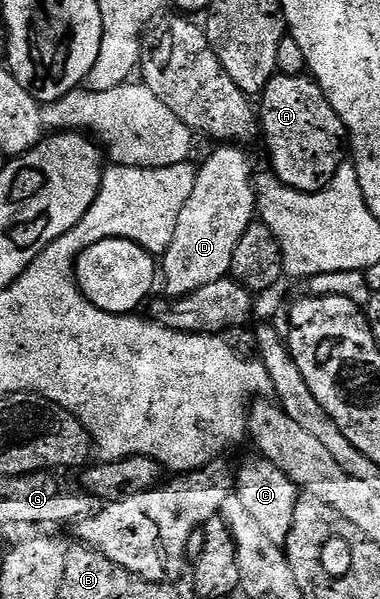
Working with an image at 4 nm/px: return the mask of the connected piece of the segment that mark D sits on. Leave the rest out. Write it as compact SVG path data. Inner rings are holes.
M223 143L206 161L196 168L196 182L180 218L176 222L176 234L172 246L168 246L160 260L160 272L166 275L165 295L170 298L187 296L208 282L224 280L230 276L232 254L236 254L236 242L244 238L244 230L255 223L256 197L254 180L250 176L250 160L242 148Z

